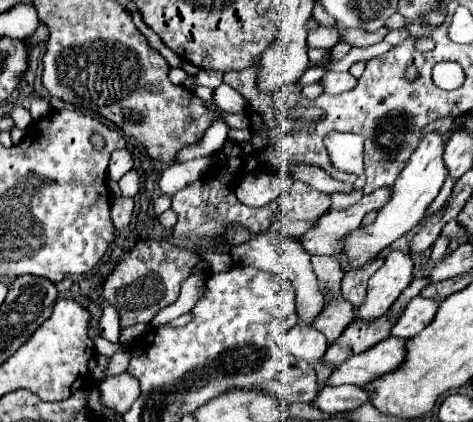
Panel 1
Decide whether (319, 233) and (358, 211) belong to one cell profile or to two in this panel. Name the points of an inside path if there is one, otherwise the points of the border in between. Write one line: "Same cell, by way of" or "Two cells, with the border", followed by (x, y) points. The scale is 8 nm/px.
Same cell, by way of (352, 220)

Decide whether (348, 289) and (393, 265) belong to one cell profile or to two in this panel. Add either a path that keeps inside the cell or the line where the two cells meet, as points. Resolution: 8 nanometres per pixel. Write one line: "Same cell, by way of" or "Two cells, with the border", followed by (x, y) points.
Two cells, with the border (356, 310), (364, 303), (364, 300), (366, 300), (368, 280), (370, 280), (370, 278), (383, 266), (384, 260)

